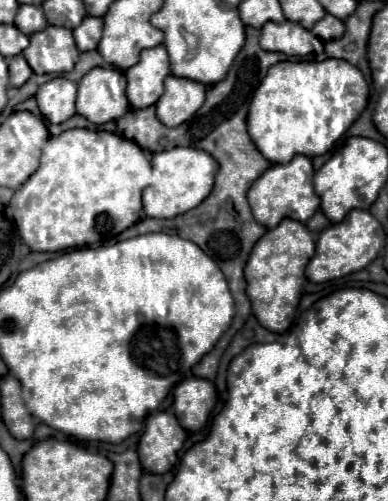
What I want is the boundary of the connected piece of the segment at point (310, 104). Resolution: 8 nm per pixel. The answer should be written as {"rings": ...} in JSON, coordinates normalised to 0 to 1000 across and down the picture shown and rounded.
{"rings":[[[735,120],[698,132],[652,188],[637,255],[662,299],[704,327],[750,323],[760,307],[838,307],[920,240],[951,192],[951,172],[925,136],[894,120],[832,124]]]}

